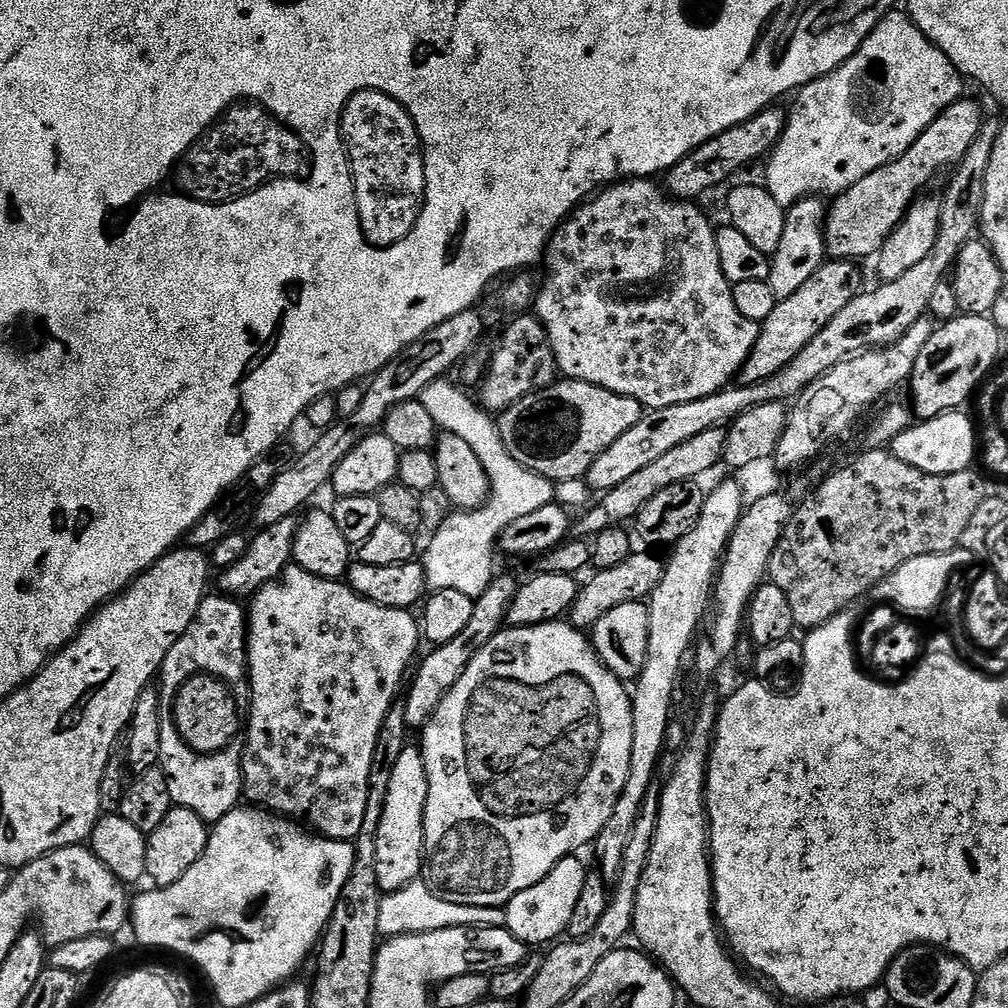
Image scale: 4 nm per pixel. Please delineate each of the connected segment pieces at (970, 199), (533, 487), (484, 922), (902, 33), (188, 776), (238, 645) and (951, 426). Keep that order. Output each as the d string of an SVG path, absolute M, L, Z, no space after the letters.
M986 122L980 127L978 138L974 138L973 145L964 155L963 162L955 169L952 182L948 186L948 193L940 200L940 233L934 242L934 250L918 266L906 270L902 278L881 283L881 288L861 291L849 305L774 378L761 384L745 384L743 386L729 386L720 392L710 394L706 398L698 398L698 402L682 402L682 406L666 406L655 410L645 411L644 416L614 446L610 446L590 466L586 477L589 488L593 493L603 494L614 490L626 478L638 474L650 466L650 462L662 458L662 454L674 450L674 446L682 446L682 442L690 442L702 430L710 430L717 426L727 425L738 419L743 412L756 408L760 404L770 402L789 402L803 397L804 392L815 380L820 380L834 366L852 356L859 356L861 352L868 352L872 348L885 348L898 338L902 338L914 326L914 322L925 319L930 298L934 298L934 290L945 283L944 276L953 271L958 254L962 246L977 235L980 227L980 211L984 205L984 191L986 190L986 172L990 170L991 155L994 154L994 144L1000 134L1000 128Z
M452 378L432 382L426 390L422 390L419 401L422 406L426 406L430 418L434 418L437 429L443 430L449 436L462 438L462 442L467 442L470 450L478 454L478 462L482 462L490 478L492 495L481 508L453 511L442 526L431 533L432 541L425 552L423 549L422 563L429 589L462 590L462 594L475 598L492 585L492 548L494 552L506 526L510 526L510 522L518 522L518 518L534 510L542 510L542 506L553 503L554 484L514 459L504 445L500 425L494 419L493 413L484 411L479 403L473 397L471 400L463 392L465 389L457 384Z
M413 882L397 892L390 892L382 898L382 910L378 910L378 930L381 937L391 938L433 932L447 928L503 928L506 922L504 908L479 908L462 906L458 902L446 902L439 892L432 891L427 883Z
M907 11L889 12L842 66L799 89L795 97L796 110L791 111L782 138L767 157L768 169L762 177L764 187L774 194L774 202L786 210L809 196L839 196L850 190L850 186L862 182L862 178L874 174L874 170L906 154L906 150L910 150L916 139L935 122L938 114L965 95L963 83L956 65L934 46L934 42L930 42L930 38L926 38L926 34L922 34L922 30L918 30Z
M160 700L162 746L159 767L163 768L168 779L172 803L178 808L194 810L194 814L198 814L198 818L203 820L221 820L238 807L244 796L244 748L232 748L216 758L198 758L176 736L166 706L168 700Z
M223 594L205 595L204 601L198 606L198 614L194 614L194 622L170 646L164 659L164 665L158 673L158 695L160 698L170 698L174 688L192 672L204 670L206 674L224 674L228 678L238 678L242 691L247 693L250 688L248 678L248 614L245 605L235 596Z
M967 411L947 412L938 418L920 420L910 430L898 434L890 445L892 451L906 466L914 466L926 474L954 474L973 467L972 459L978 456L978 428L972 425Z

